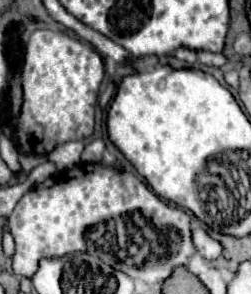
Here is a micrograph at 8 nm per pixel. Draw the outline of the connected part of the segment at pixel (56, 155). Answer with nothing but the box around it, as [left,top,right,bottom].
[49,141,83,171]

